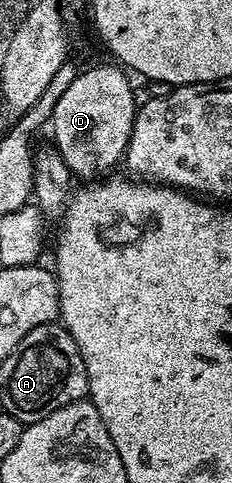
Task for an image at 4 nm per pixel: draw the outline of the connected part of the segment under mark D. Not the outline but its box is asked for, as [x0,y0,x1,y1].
[50,64,138,181]

